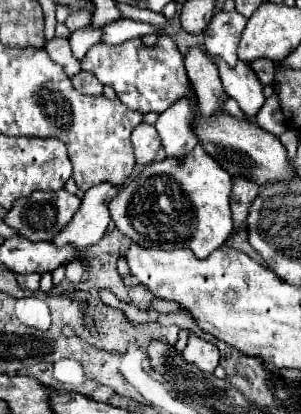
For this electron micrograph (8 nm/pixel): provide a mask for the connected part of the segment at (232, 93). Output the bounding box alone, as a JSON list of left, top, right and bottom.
[216,59,266,119]

